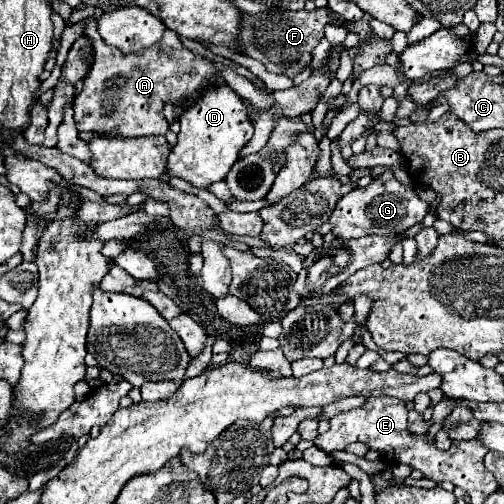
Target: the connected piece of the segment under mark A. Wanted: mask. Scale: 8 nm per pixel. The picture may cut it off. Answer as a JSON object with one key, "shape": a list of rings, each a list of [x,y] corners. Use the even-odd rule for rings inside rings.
{"shape":[[[95,19],[86,21],[84,35],[92,39],[96,60],[90,74],[84,80],[82,92],[74,100],[74,118],[80,128],[88,130],[104,128],[102,132],[106,134],[118,132],[120,136],[166,134],[168,122],[162,116],[164,104],[166,102],[178,104],[186,96],[196,94],[202,86],[208,86],[210,82],[220,78],[212,62],[184,48],[176,32],[170,30],[164,32],[158,44],[152,44],[150,48],[132,54],[122,54],[118,48],[104,44],[97,32]],[[100,116],[116,116],[118,122],[112,117],[108,124],[108,118],[104,118],[102,122]]]}

